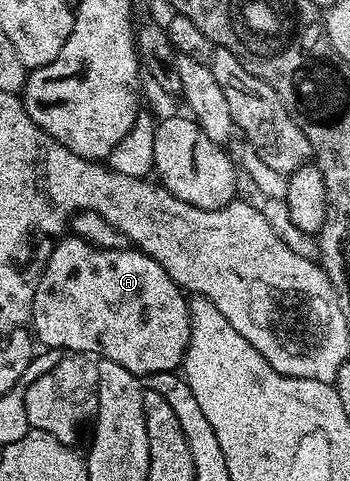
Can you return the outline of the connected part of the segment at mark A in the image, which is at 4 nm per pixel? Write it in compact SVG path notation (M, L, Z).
M69 234L57 241L39 286L35 290L31 332L49 350L87 352L102 356L144 378L160 372L177 372L182 367L191 338L189 300L157 260L132 247L97 248Z

